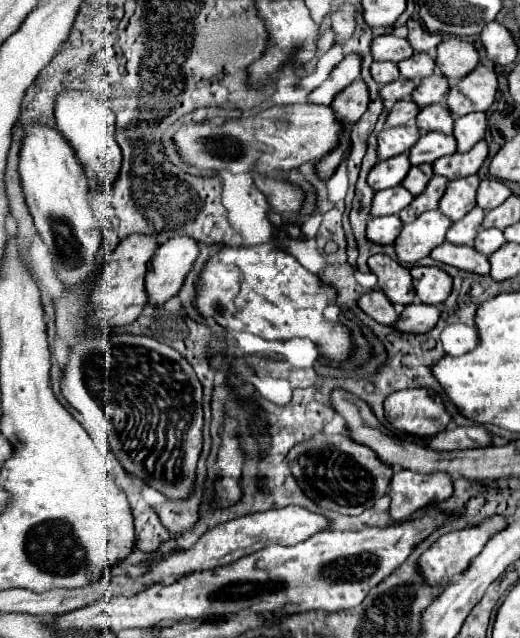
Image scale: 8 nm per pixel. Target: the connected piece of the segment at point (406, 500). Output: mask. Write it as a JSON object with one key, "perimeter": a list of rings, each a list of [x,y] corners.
{"perimeter":[[[402,469],[392,477],[388,489],[390,519],[392,523],[400,523],[430,503],[446,501],[452,491],[450,475],[416,475]]]}

